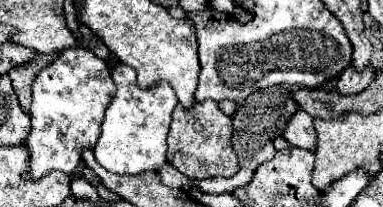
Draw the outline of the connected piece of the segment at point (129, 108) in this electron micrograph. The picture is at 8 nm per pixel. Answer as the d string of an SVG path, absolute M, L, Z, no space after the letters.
M113 62L109 70L117 90L105 110L101 136L93 150L95 158L105 170L115 174L141 174L145 170L159 170L165 164L171 112L179 100L167 82L159 82L153 88L133 86L133 68L121 62Z

